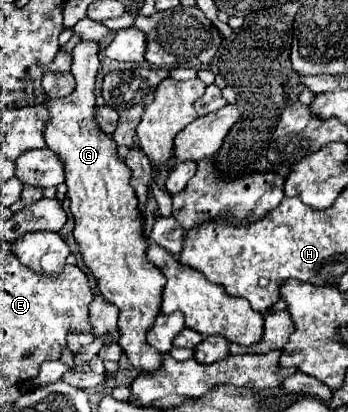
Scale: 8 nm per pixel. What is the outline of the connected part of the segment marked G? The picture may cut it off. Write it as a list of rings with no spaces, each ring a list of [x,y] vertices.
[[[80,42],[72,50],[71,73],[76,80],[76,87],[70,96],[46,100],[46,108],[50,114],[50,120],[46,124],[46,146],[60,158],[66,170],[66,186],[68,186],[68,198],[70,198],[70,210],[76,222],[74,238],[80,244],[80,252],[84,258],[84,264],[90,268],[90,272],[98,280],[98,288],[102,296],[116,304],[120,308],[118,328],[120,328],[120,346],[126,352],[128,360],[138,370],[156,370],[160,366],[160,352],[152,350],[146,342],[146,332],[150,330],[154,318],[160,312],[160,288],[164,288],[164,276],[156,266],[146,262],[144,254],[148,244],[142,238],[142,216],[138,212],[138,200],[130,186],[130,170],[120,160],[116,152],[116,142],[110,134],[104,134],[102,128],[96,122],[96,96],[94,96],[94,84],[96,84],[96,72],[100,66],[98,60],[100,44],[98,42]]]

